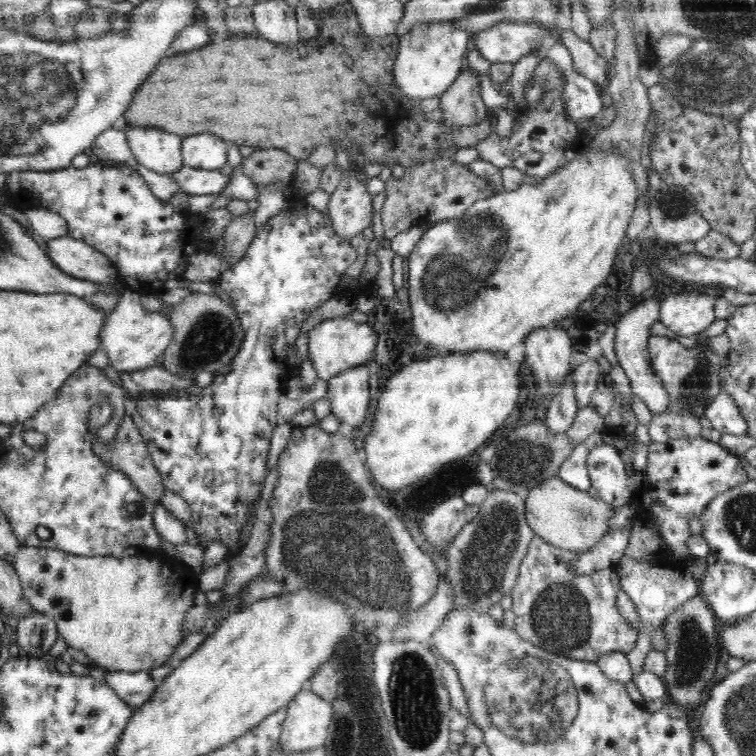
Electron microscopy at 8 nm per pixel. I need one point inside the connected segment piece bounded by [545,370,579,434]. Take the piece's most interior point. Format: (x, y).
(563, 408)

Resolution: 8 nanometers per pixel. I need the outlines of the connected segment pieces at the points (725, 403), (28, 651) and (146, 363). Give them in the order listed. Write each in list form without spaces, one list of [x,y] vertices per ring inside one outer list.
[[[724,391],[718,393],[705,409],[704,417],[710,420],[712,428],[722,435],[748,436],[748,423],[744,421],[736,402]]]
[[[34,610],[17,625],[17,645],[27,658],[41,658],[48,654],[59,636],[56,623]]]
[[[126,287],[115,308],[105,315],[99,334],[99,348],[106,352],[109,365],[114,370],[134,372],[154,366],[156,358],[163,354],[174,335],[175,328],[168,316],[162,311],[150,312],[143,309],[140,294]]]

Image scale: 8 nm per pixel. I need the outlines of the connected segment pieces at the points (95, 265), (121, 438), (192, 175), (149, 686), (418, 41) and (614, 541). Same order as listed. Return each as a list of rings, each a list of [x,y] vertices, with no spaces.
[[[70,236],[46,240],[46,255],[62,272],[93,283],[112,283],[117,280],[118,269],[112,260]]]
[[[125,416],[122,419],[122,424],[118,428],[118,434],[114,436],[114,440],[110,444],[96,442],[92,446],[92,450],[98,456],[98,459],[102,459],[102,463],[106,463],[106,465],[114,467],[116,471],[124,473],[130,479],[130,483],[137,488],[137,491],[152,502],[158,504],[160,498],[164,496],[165,484],[163,479],[157,472],[156,466],[153,464],[152,458],[149,455],[148,445],[144,443],[144,439],[142,439],[131,417]]]
[[[182,165],[175,173],[171,174],[171,178],[178,184],[182,193],[191,195],[218,194],[228,184],[231,175],[223,174],[220,169],[197,169],[188,165]]]
[[[112,671],[112,674],[104,673],[104,675],[106,684],[110,685],[116,694],[132,707],[146,704],[161,685],[160,681],[151,678],[150,672]]]
[[[451,22],[412,26],[404,36],[395,39],[399,52],[393,64],[394,83],[412,100],[441,95],[461,73],[468,39],[468,33],[464,29],[453,28]]]
[[[616,529],[606,533],[596,547],[582,554],[576,562],[572,562],[570,571],[581,577],[596,569],[609,569],[612,563],[618,563],[625,556],[630,536],[627,529]]]

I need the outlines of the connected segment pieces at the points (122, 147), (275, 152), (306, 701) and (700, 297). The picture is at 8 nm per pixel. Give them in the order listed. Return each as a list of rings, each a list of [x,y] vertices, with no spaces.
[[[108,128],[96,137],[90,148],[98,160],[113,160],[114,162],[133,161],[133,154],[130,150],[127,136],[122,130]]]
[[[280,148],[256,149],[242,160],[242,173],[260,184],[292,185],[299,159]]]
[[[302,688],[286,706],[286,720],[277,739],[284,754],[308,752],[325,745],[332,722],[332,702]]]
[[[699,292],[672,294],[659,301],[660,320],[680,336],[704,337],[704,331],[714,320],[715,297]]]

